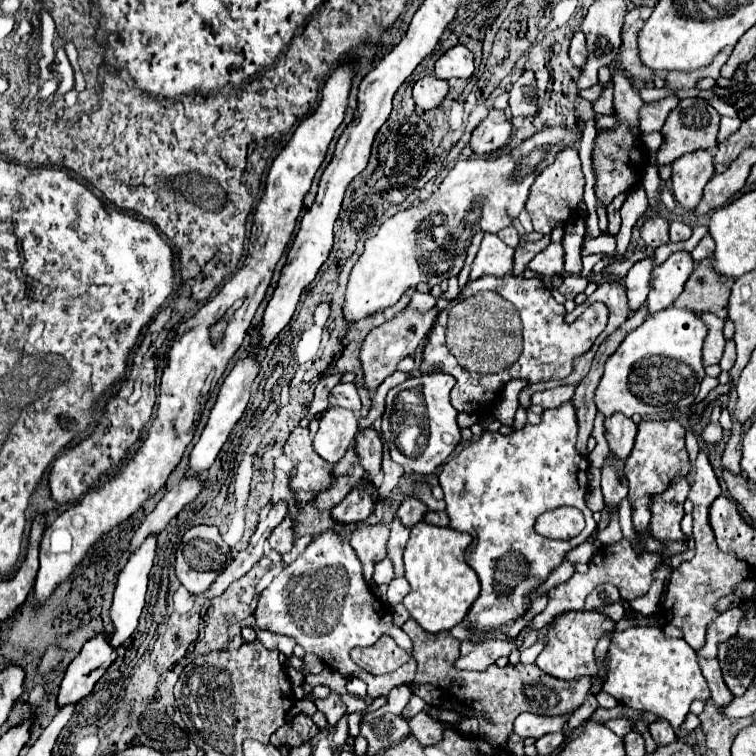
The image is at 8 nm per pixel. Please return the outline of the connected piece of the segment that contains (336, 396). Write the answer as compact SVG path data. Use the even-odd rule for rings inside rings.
M345 383L345 385L335 385L329 393L329 405L331 407L345 407L351 411L359 411L361 409L361 401L357 395L357 387L353 383Z

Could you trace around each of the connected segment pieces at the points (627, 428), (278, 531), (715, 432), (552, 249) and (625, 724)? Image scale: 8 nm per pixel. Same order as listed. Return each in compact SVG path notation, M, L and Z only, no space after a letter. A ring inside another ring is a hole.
M613 413L611 417L605 417L605 439L609 443L611 453L625 461L625 457L631 453L633 443L637 435L637 425L623 417L621 413Z
M285 517L271 533L269 543L275 551L279 553L289 553L293 549L293 539L295 539L295 531L293 531L293 521L289 517Z
M709 423L709 425L703 429L703 441L709 443L709 445L715 445L721 437L723 437L723 429L721 429L719 423Z
M551 243L547 249L543 249L539 255L535 255L527 269L543 275L543 277L553 277L563 273L563 243Z
M617 717L617 719L609 719L607 723L605 723L613 733L617 733L619 737L623 737L623 735L627 735L631 729L633 729L633 719L623 719L623 717Z

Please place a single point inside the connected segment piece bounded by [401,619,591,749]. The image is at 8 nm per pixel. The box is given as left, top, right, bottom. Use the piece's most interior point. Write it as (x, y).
(497, 696)

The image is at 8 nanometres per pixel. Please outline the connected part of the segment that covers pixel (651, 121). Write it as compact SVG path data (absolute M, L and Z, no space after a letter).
M669 95L661 101L653 101L653 103L645 103L639 111L639 133L641 135L649 135L653 131L659 131L669 115L669 111L679 103L681 99L675 95Z

